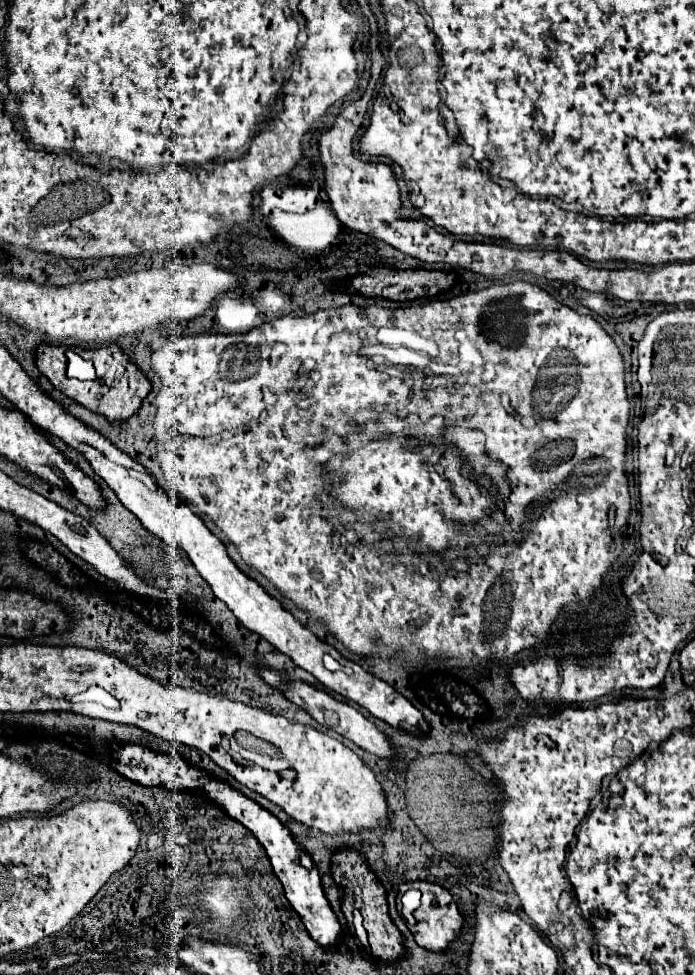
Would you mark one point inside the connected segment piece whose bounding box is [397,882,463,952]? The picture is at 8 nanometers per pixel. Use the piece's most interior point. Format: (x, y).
(437, 921)

